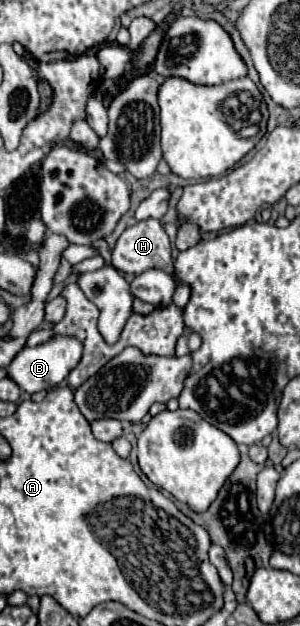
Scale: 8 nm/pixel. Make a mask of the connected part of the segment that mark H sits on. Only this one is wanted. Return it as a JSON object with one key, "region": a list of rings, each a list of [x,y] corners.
{"region":[[[146,219],[128,227],[112,249],[112,265],[122,273],[134,275],[148,269],[162,269],[174,275],[170,239],[160,221]]]}

